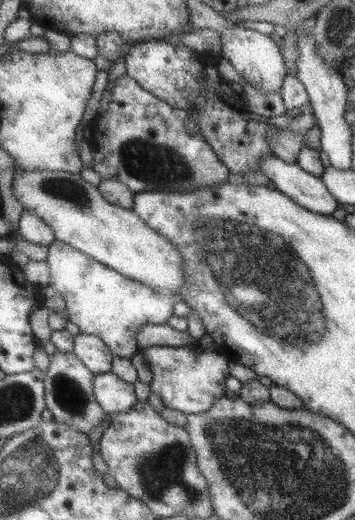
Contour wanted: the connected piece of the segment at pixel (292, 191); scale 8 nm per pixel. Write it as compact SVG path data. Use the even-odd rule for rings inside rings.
M275 155L261 159L255 167L267 176L279 193L313 213L329 215L339 206L321 178L303 171L296 163L287 163Z

